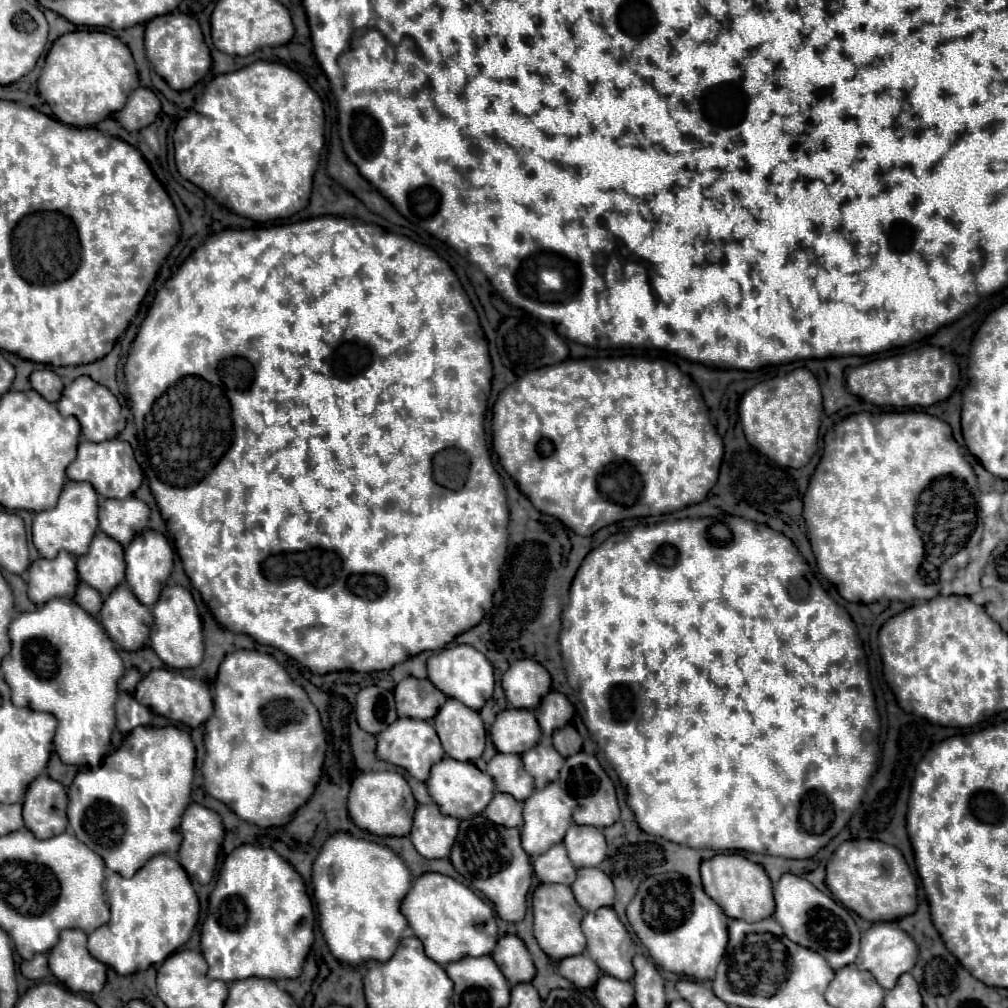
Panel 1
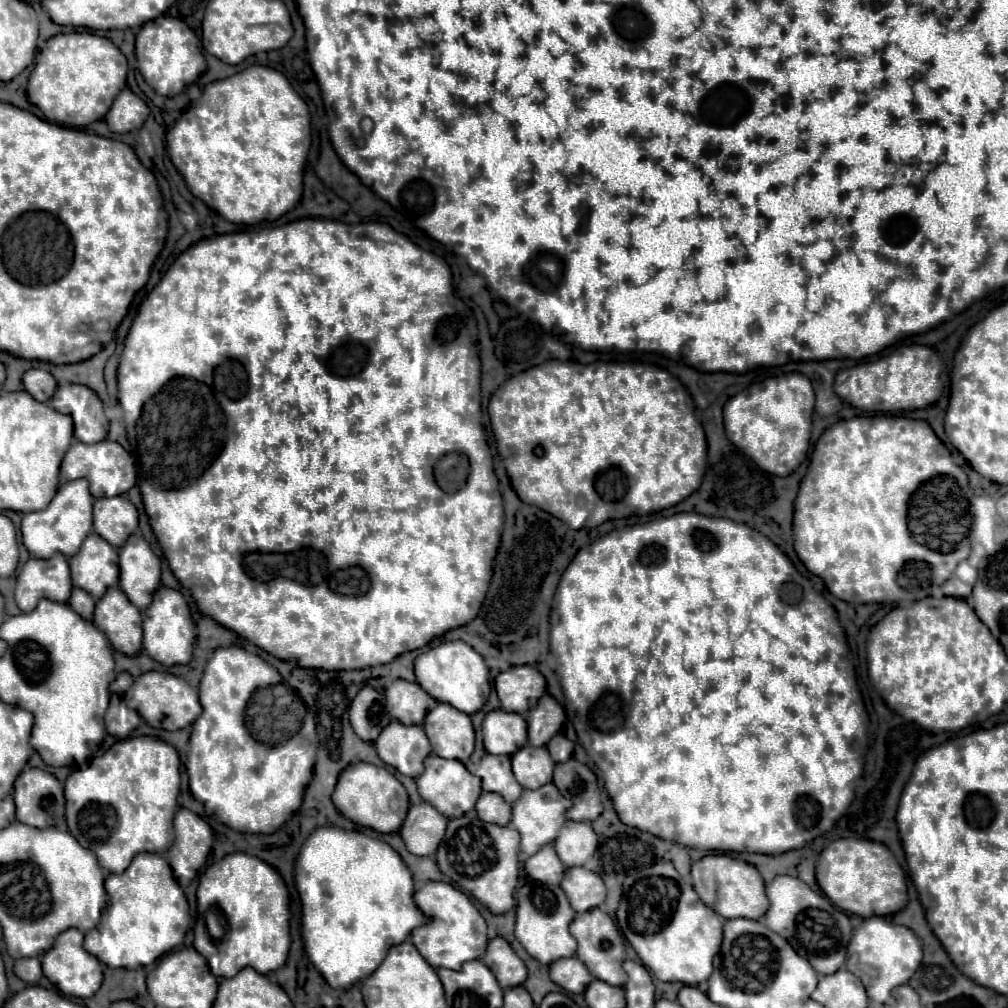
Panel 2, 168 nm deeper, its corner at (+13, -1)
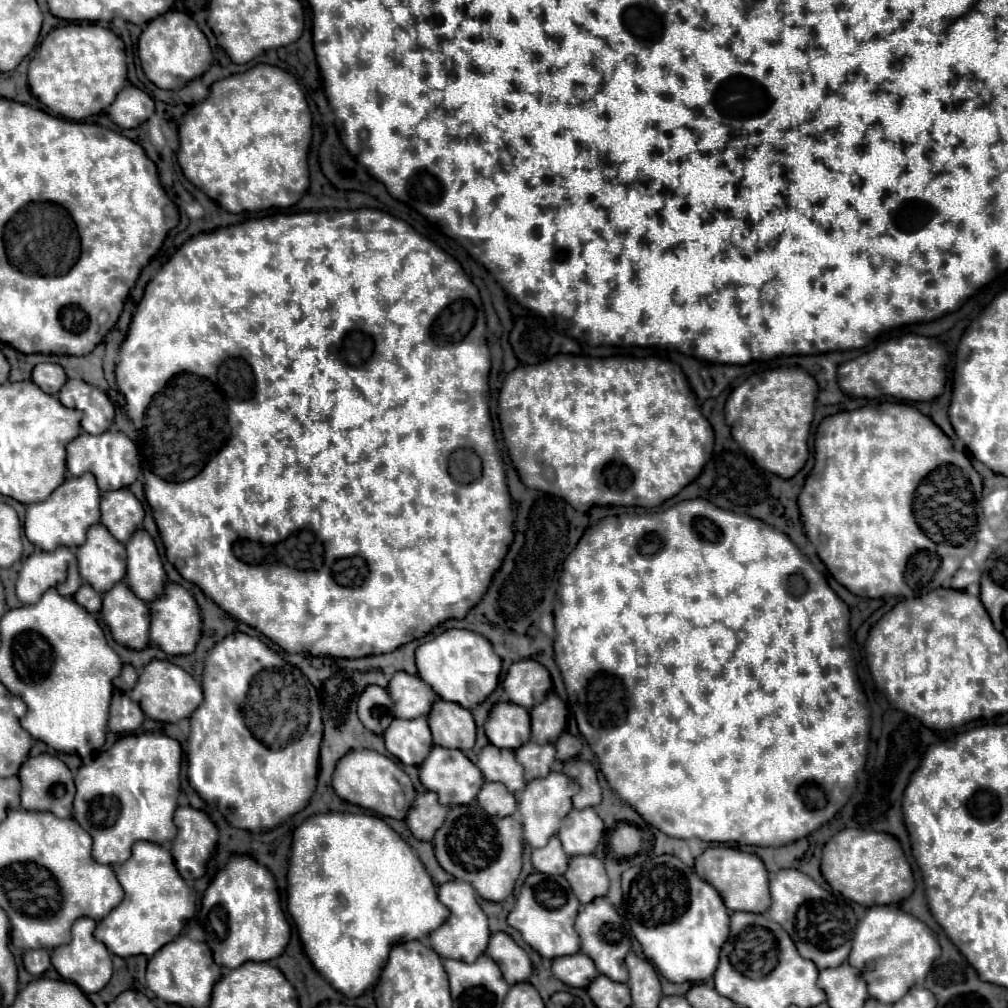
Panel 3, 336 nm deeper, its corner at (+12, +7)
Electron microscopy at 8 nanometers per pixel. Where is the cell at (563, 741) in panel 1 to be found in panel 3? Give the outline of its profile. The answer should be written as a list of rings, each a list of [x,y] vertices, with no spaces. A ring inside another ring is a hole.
[[[561,733],[561,737],[555,743],[557,747],[557,759],[559,761],[567,761],[571,757],[577,757],[581,751],[581,739],[573,737],[569,733]]]

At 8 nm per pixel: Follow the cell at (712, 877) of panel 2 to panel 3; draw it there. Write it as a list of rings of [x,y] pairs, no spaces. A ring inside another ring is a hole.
[[[707,847],[695,859],[695,871],[701,879],[713,885],[725,907],[731,911],[747,911],[747,913],[765,913],[769,909],[769,883],[767,883],[767,869],[763,861],[753,855],[733,847]]]

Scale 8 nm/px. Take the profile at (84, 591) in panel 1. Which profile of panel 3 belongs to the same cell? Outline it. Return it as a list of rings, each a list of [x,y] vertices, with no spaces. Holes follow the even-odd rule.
[[[87,583],[79,587],[79,591],[73,595],[73,599],[85,607],[89,613],[97,613],[101,609],[101,593],[93,591],[93,587],[89,587]]]

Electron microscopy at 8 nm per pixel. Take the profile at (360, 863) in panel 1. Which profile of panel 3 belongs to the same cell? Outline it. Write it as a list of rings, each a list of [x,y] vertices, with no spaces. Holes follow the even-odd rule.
[[[325,813],[325,815],[313,815],[309,819],[305,819],[293,833],[293,845],[291,845],[291,861],[289,861],[289,873],[287,873],[287,881],[289,881],[289,887],[287,887],[287,893],[289,893],[289,899],[287,899],[287,909],[297,925],[297,929],[301,927],[301,941],[303,941],[303,947],[305,947],[305,953],[307,957],[311,959],[313,967],[337,989],[341,991],[343,995],[347,997],[357,997],[361,995],[367,987],[375,985],[379,973],[381,973],[381,967],[385,967],[385,959],[391,951],[393,945],[397,943],[403,943],[403,941],[409,941],[409,939],[425,939],[429,935],[429,931],[435,931],[447,917],[449,917],[449,909],[437,899],[437,889],[435,889],[435,883],[433,879],[429,877],[429,873],[425,871],[423,863],[419,861],[417,853],[385,823],[381,821],[379,817],[375,815],[349,815],[349,813]]]

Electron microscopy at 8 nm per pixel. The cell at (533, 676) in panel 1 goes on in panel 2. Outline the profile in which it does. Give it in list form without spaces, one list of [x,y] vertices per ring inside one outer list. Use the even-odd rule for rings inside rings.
[[[530,665],[510,667],[508,671],[502,671],[496,677],[494,685],[502,709],[520,715],[528,711],[534,705],[534,701],[538,701],[546,693],[544,675]]]

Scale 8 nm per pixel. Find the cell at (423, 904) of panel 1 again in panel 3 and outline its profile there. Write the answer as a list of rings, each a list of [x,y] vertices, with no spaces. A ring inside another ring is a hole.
[[[447,881],[439,885],[437,895],[439,895],[439,901],[449,907],[451,917],[439,929],[429,933],[427,939],[429,939],[431,949],[443,959],[449,957],[449,959],[457,959],[463,963],[473,963],[479,955],[483,955],[483,951],[487,949],[489,937],[491,937],[489,927],[487,927],[487,915],[481,911],[473,887],[465,881]]]

